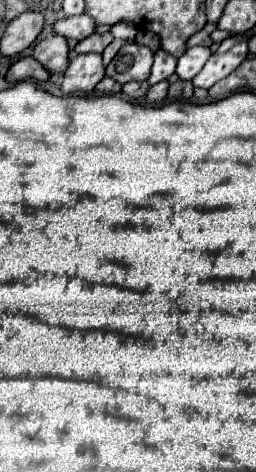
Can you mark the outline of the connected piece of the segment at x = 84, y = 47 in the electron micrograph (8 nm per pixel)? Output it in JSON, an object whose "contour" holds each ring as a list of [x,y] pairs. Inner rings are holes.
{"contour":[[[93,33],[91,37],[87,37],[87,39],[83,39],[83,41],[77,43],[75,53],[91,53],[91,51],[103,53],[105,47],[107,47],[111,41],[113,41],[113,35],[111,35],[111,33]]]}

